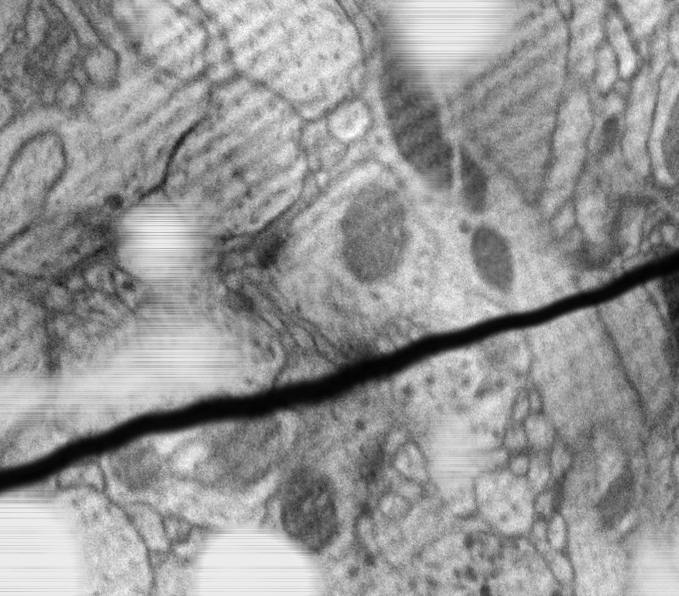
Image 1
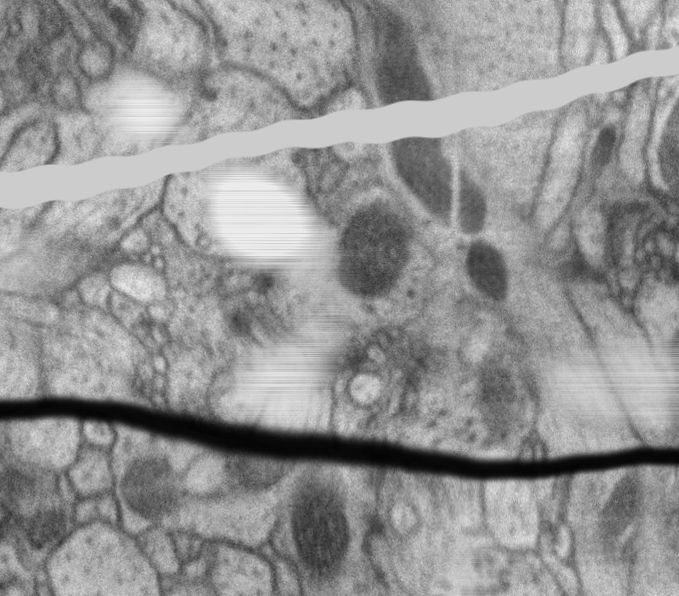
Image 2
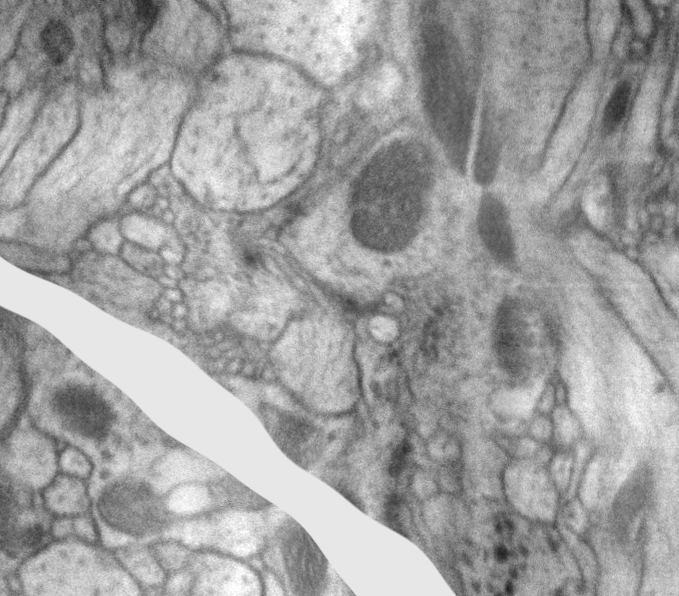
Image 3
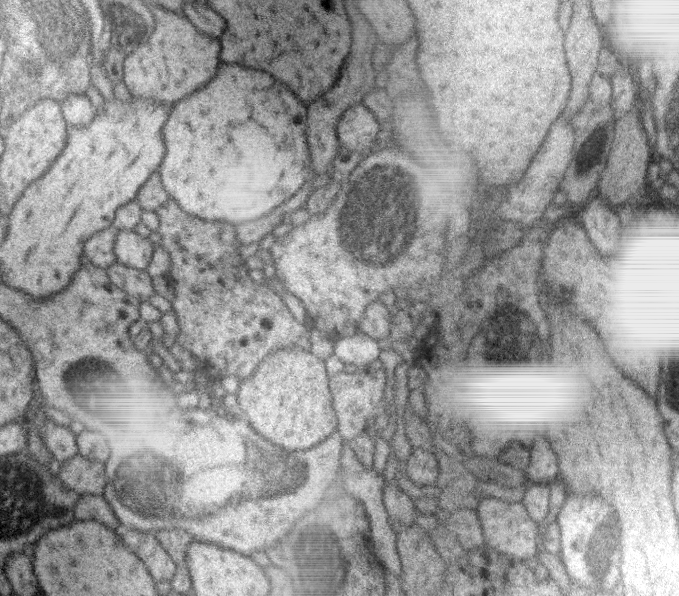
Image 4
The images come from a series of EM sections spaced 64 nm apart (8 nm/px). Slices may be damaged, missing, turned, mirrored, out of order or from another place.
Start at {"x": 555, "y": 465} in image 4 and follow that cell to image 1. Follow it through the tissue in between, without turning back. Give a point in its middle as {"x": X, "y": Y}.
{"x": 542, "y": 432}

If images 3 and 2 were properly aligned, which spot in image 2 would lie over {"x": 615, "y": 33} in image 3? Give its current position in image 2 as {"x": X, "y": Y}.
{"x": 590, "y": 56}

